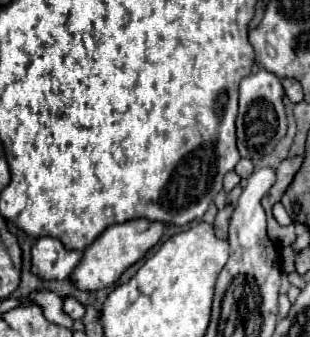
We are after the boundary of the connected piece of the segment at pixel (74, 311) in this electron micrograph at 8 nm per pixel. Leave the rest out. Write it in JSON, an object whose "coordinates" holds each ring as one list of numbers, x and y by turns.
{"coordinates":[[63,297,63,311,71,317,71,319,81,319,85,315,83,305,75,299,75,297]]}

